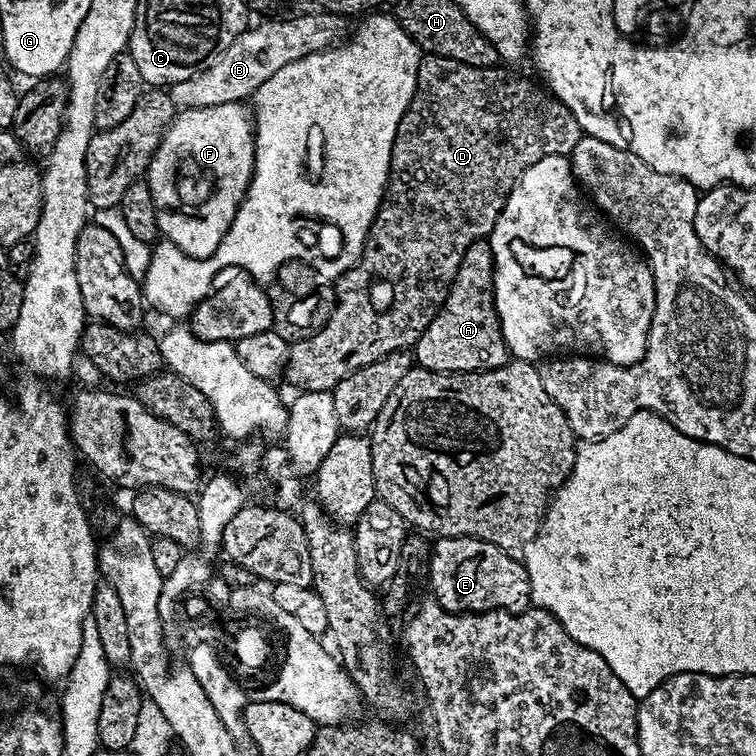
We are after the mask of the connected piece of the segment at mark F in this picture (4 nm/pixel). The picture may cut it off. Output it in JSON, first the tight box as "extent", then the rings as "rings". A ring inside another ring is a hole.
{"extent":[146,103,255,259],"rings":[[[247,103],[183,109],[166,130],[146,173],[160,236],[196,259],[214,255],[248,192],[255,161],[254,116]]]}

